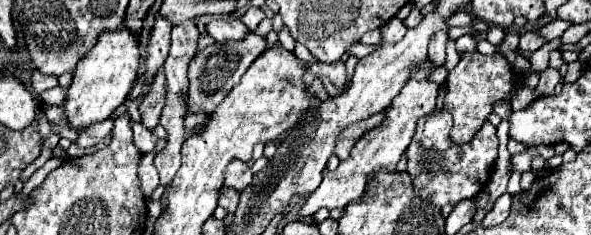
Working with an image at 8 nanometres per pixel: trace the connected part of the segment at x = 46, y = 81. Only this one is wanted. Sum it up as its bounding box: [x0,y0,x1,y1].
[31,71,57,95]

